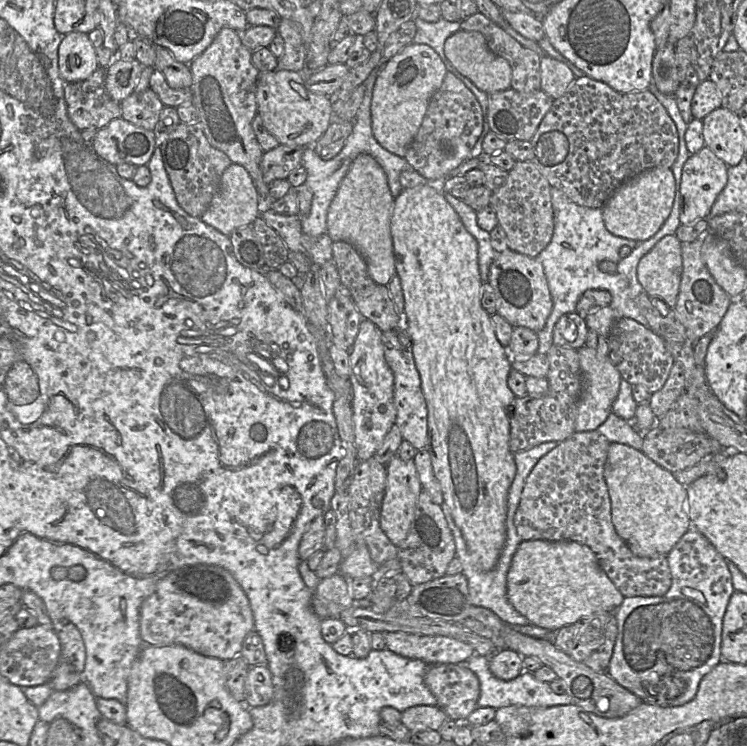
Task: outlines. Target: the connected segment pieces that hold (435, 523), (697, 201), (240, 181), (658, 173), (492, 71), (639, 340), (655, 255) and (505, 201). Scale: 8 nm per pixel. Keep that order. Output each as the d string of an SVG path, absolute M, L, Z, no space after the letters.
M422 489L409 533L401 545L397 546L397 559L402 572L412 586L443 577L451 560L456 556L453 534L448 526L442 507L433 502L430 494Z
M704 146L695 154L690 154L683 165L680 183L680 222L689 225L707 219L716 198L727 183L728 166L708 147Z
M231 163L224 170L219 187L200 219L222 234L229 236L239 227L252 225L253 221L260 216L262 207L263 203L247 170L239 164Z
M653 168L622 183L602 207L606 229L613 235L643 242L655 235L668 218L675 199L675 178L670 168Z
M462 29L455 32L445 41L444 55L462 75L488 95L511 88L512 70L509 62L489 49L484 35L480 32Z
M630 318L617 319L607 336L607 342L608 357L620 372L622 379L633 386L643 385L651 394L664 386L674 365L674 359L664 340L649 327Z
M674 235L663 237L641 258L637 278L644 291L662 299L674 310L682 275L681 242Z
M516 161L506 182L493 191L490 206L495 210L511 251L536 258L548 246L554 232L551 185L532 161Z

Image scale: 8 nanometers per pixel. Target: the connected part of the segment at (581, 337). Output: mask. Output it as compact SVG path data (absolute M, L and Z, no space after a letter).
M576 312L560 317L553 331L553 345L578 350L586 344L588 327Z

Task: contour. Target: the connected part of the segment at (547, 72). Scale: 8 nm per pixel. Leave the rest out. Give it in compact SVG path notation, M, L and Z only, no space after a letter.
M548 54L541 58L541 90L553 99L564 95L575 81L575 76L569 67Z

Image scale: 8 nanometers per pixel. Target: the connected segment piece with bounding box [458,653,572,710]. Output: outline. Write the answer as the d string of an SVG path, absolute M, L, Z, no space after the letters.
M472 655L468 660L460 664L469 668L478 678L480 683L480 696L477 702L478 707L490 707L495 710L506 706L525 707L552 707L558 705L572 704L572 700L566 693L558 695L553 692L549 683L537 680L532 672L522 672L511 680L496 678L489 669L490 656Z

